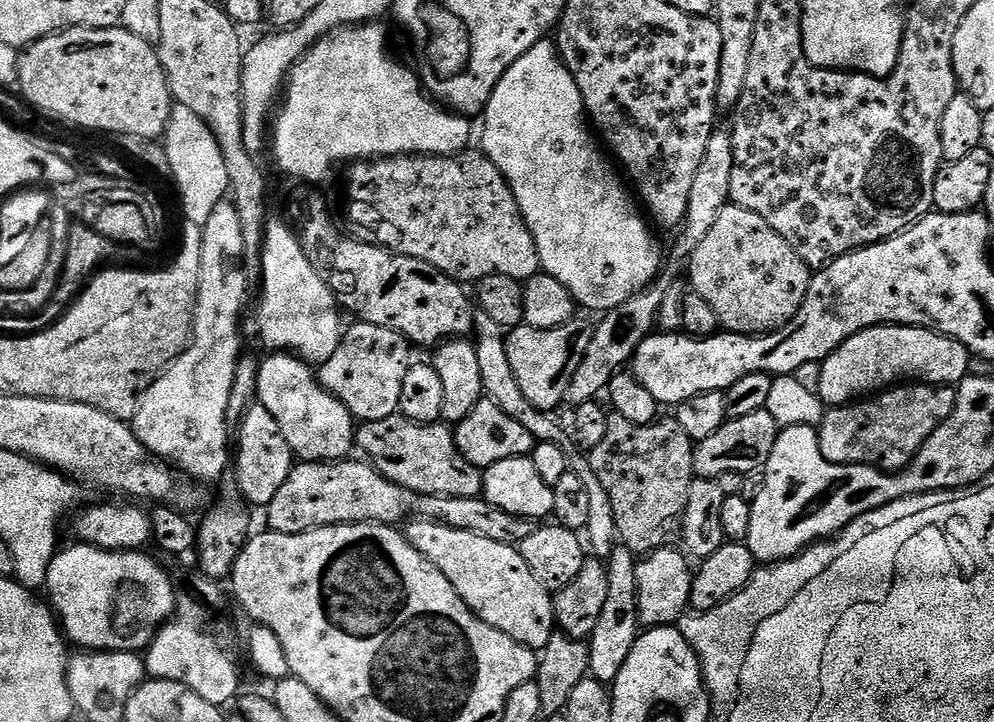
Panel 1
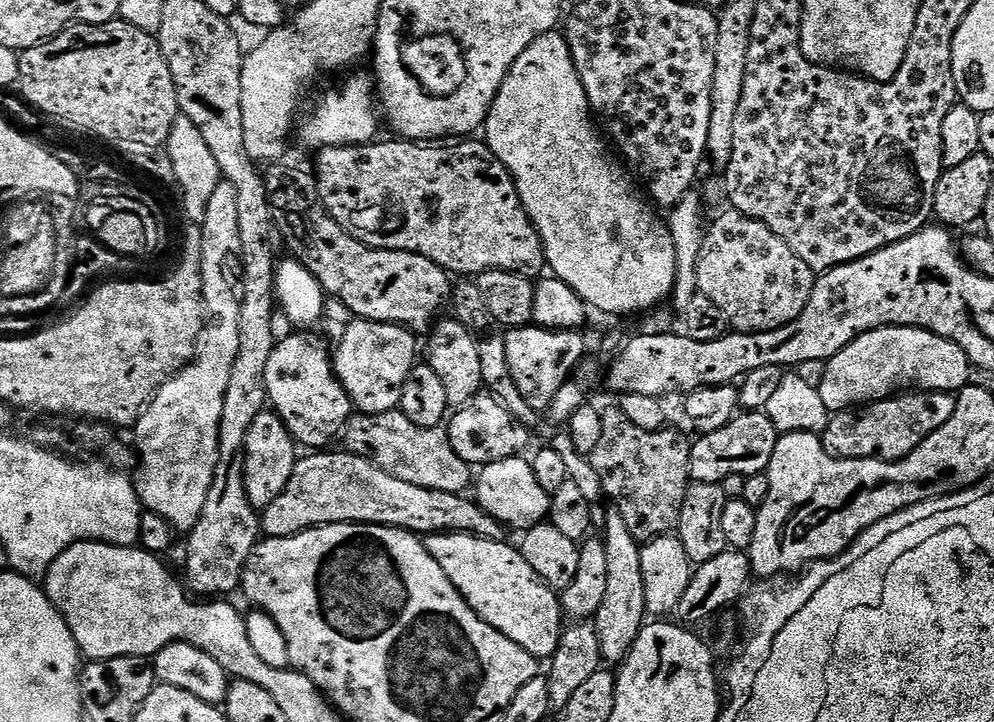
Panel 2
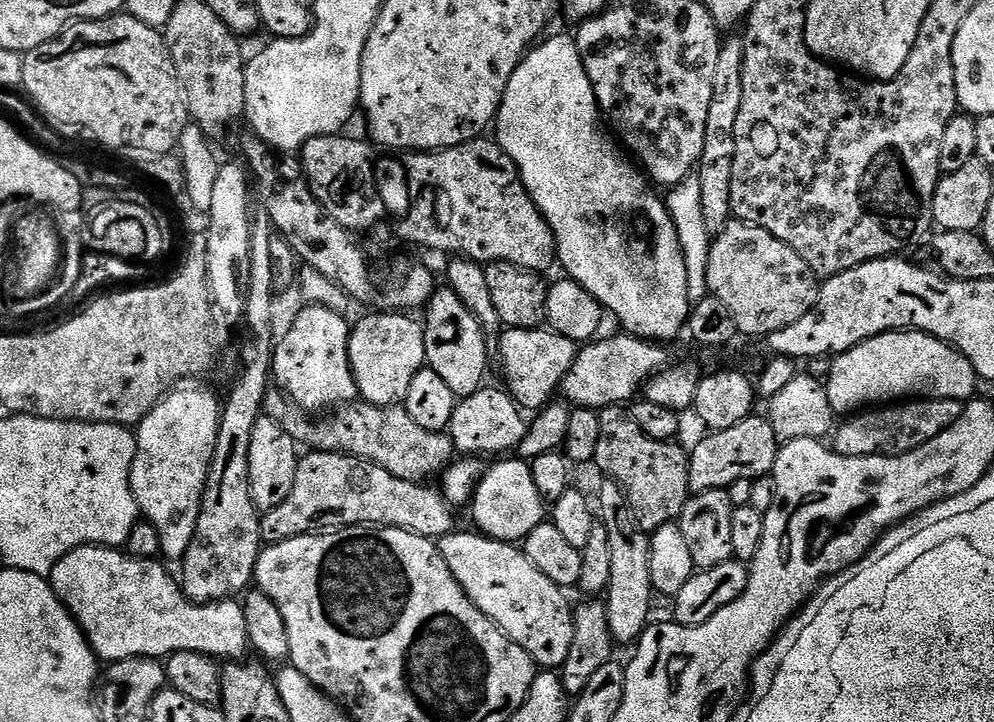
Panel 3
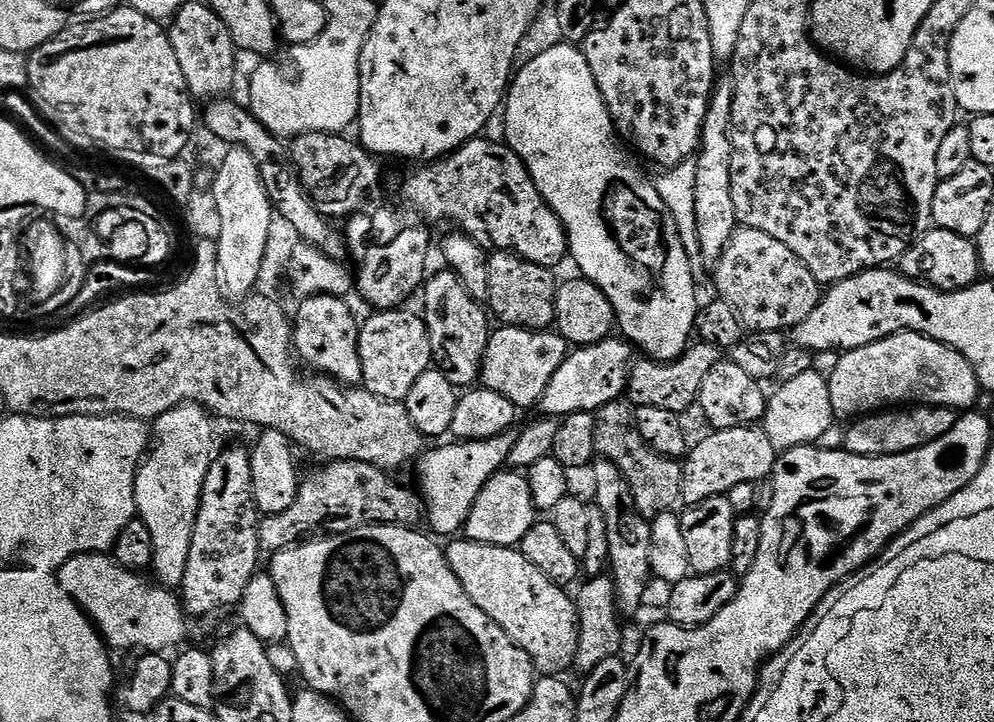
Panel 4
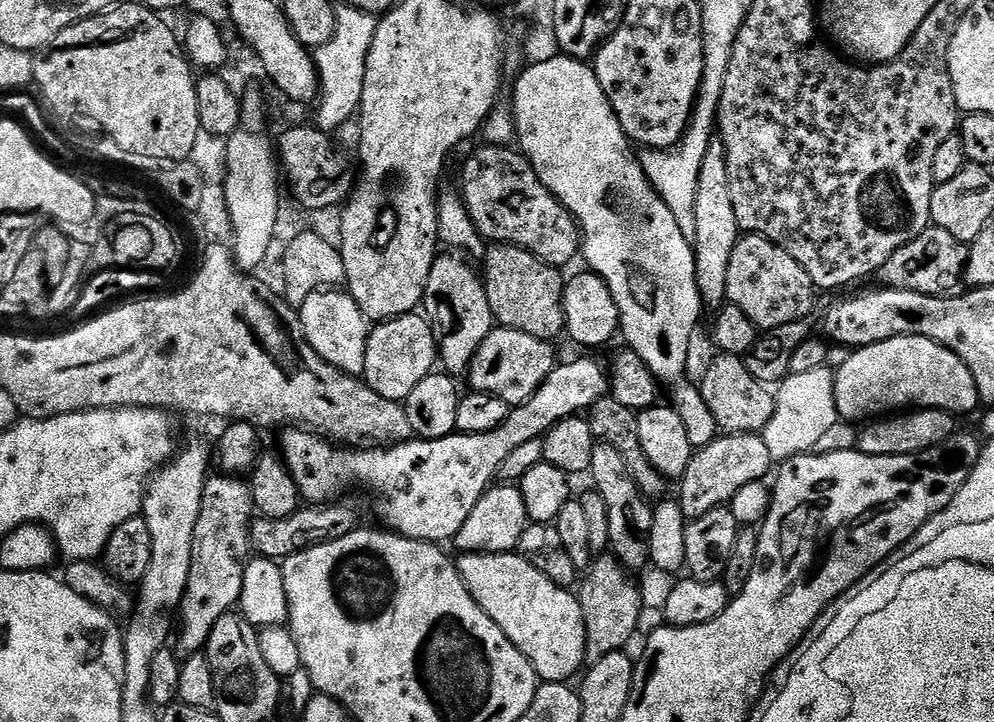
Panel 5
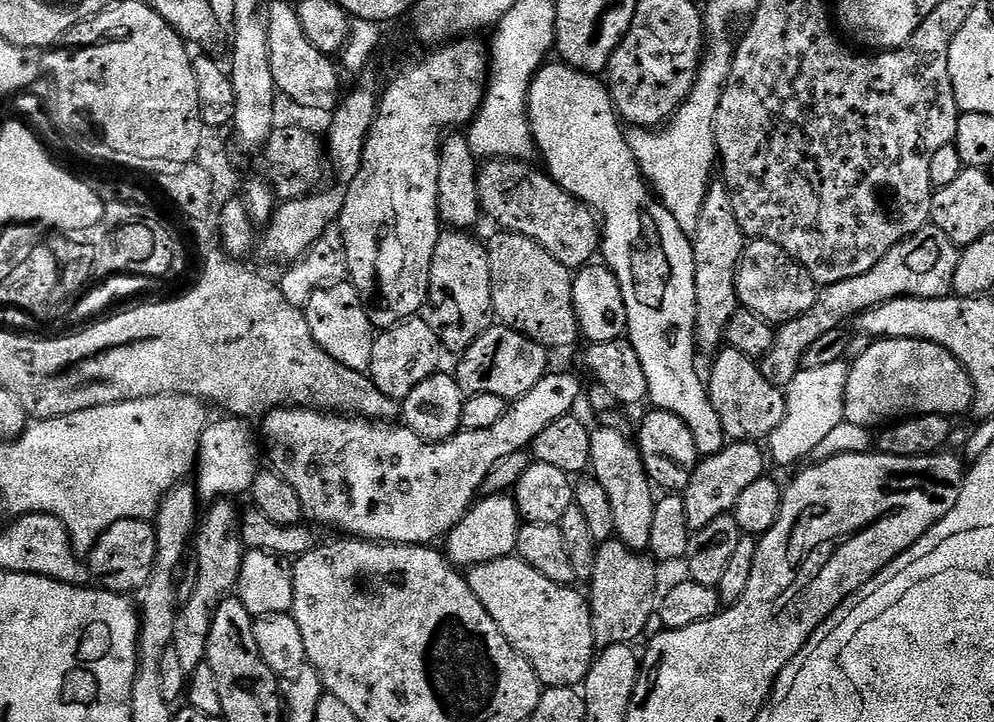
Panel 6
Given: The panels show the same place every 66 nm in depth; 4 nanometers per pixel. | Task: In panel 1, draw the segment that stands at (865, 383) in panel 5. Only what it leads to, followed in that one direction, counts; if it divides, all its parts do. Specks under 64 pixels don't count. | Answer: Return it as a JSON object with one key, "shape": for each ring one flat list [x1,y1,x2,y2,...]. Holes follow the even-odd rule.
{"shape":[[889,324,854,334,819,365,820,381,815,391,828,406,839,406,879,394,905,382,959,385,969,375,972,353,962,342,928,326]]}

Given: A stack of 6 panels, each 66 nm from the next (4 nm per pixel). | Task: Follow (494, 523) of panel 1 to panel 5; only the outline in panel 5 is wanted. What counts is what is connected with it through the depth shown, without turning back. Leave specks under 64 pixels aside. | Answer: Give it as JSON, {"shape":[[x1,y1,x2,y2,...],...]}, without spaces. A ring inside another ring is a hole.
{"shape":[[329,502,304,506,292,516,278,518,277,520,253,519,249,530,251,551,257,557,265,560,282,562,287,556,292,556,296,552,313,548,319,544,325,544,331,540,337,540,346,534,355,532,358,527,356,512,350,505,344,503]]}

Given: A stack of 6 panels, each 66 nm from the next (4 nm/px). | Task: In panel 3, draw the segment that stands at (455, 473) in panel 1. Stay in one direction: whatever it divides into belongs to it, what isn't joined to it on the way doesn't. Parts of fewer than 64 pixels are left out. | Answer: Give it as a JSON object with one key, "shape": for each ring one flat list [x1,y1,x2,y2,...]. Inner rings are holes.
{"shape":[[272,390,264,400,264,412,278,421,296,439,297,445,317,452,341,452,369,460,382,466,382,470,390,470,394,478,424,482,429,479,427,476,439,477,454,459,452,439,447,431,435,432,418,426,403,406,379,408,353,402,329,415,332,416,329,420,320,420,324,418,313,418,297,410,279,391]]}

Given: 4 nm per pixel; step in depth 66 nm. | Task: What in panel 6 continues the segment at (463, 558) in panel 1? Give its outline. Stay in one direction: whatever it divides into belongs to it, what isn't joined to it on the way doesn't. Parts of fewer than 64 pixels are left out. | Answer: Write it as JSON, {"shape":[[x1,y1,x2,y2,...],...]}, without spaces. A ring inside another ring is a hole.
{"shape":[[515,555,508,556,505,560,477,564,467,573,466,579,478,602,482,602,486,614,494,618,498,630,502,630,502,634,512,643,514,650,527,658,544,688,576,688,583,685,598,652,594,642,592,607,588,605,583,591,575,592,575,587,555,584,550,582,550,578,542,578,538,570,534,570]]}

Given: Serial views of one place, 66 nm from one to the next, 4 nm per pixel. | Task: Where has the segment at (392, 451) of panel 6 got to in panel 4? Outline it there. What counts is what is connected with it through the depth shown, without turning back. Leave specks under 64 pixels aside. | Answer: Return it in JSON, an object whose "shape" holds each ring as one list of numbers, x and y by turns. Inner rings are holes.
{"shape":[[609,338,597,344,576,346,558,366,546,394,542,394,538,405,539,411,548,418,563,418,579,412,596,413,602,406,621,399,628,384,630,365,633,363,634,348,623,338],[510,431,485,440,461,440,444,444,441,448,429,447,419,457,415,465,416,476,420,479,418,492,426,509,426,524,428,520,429,526,433,528,431,531,437,537,452,538,463,529,486,482,490,482,490,478,507,465,516,438,517,433]]}

